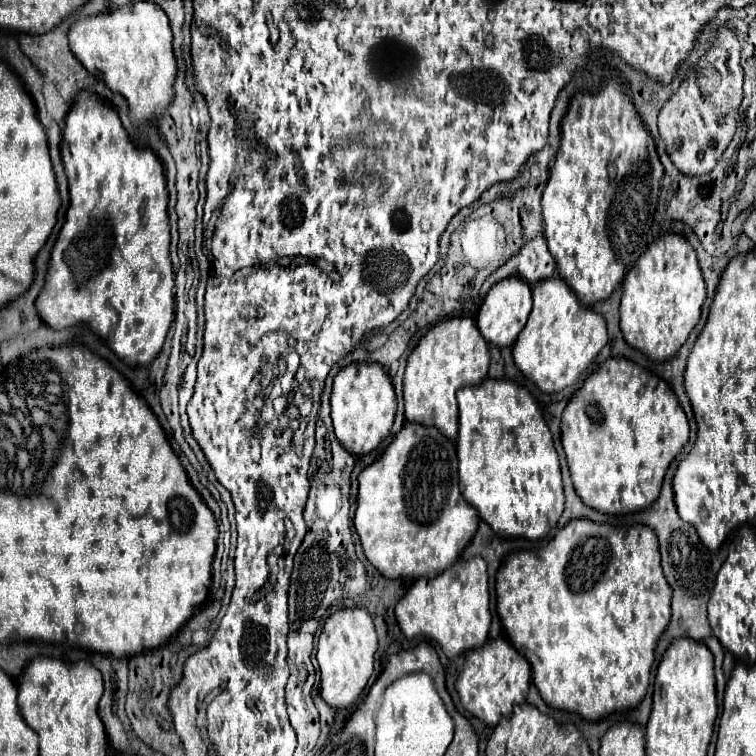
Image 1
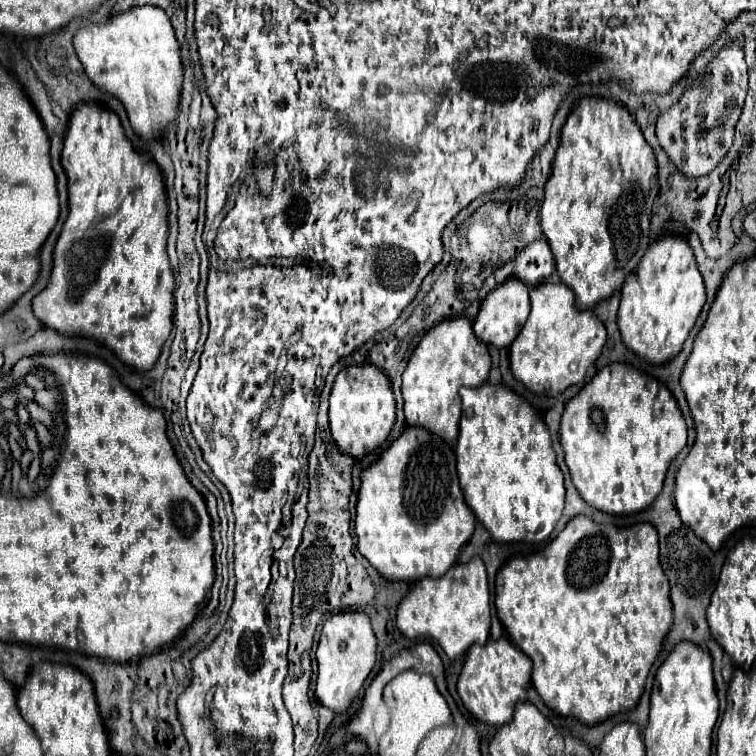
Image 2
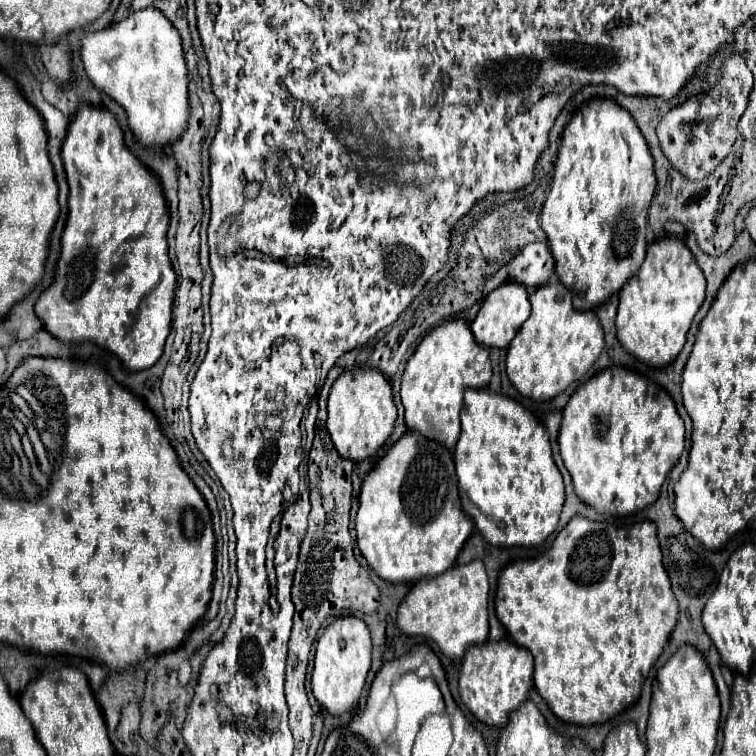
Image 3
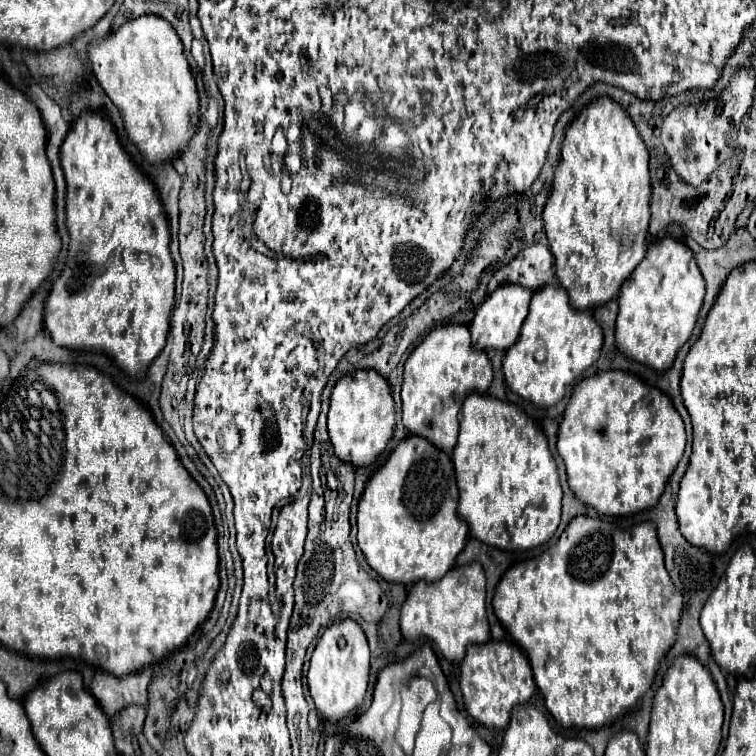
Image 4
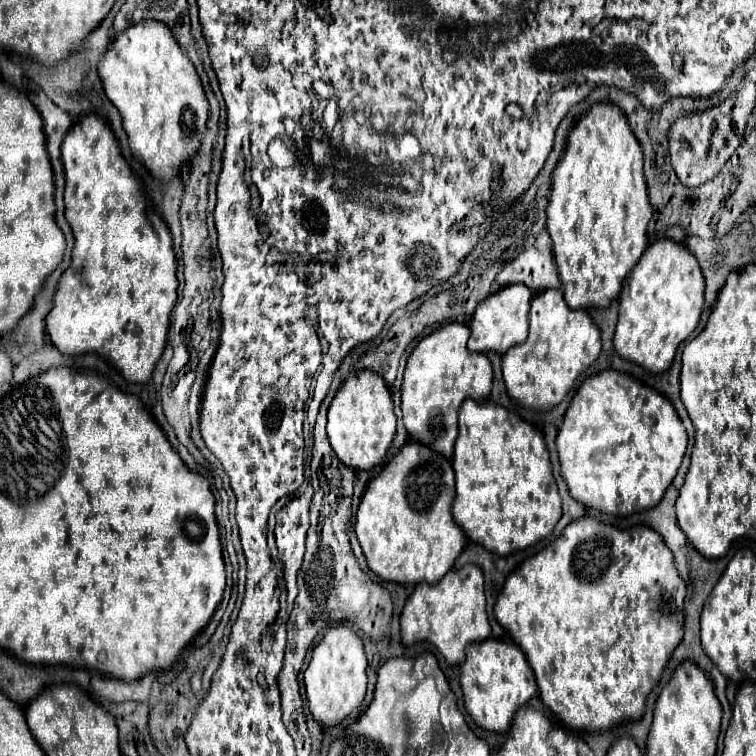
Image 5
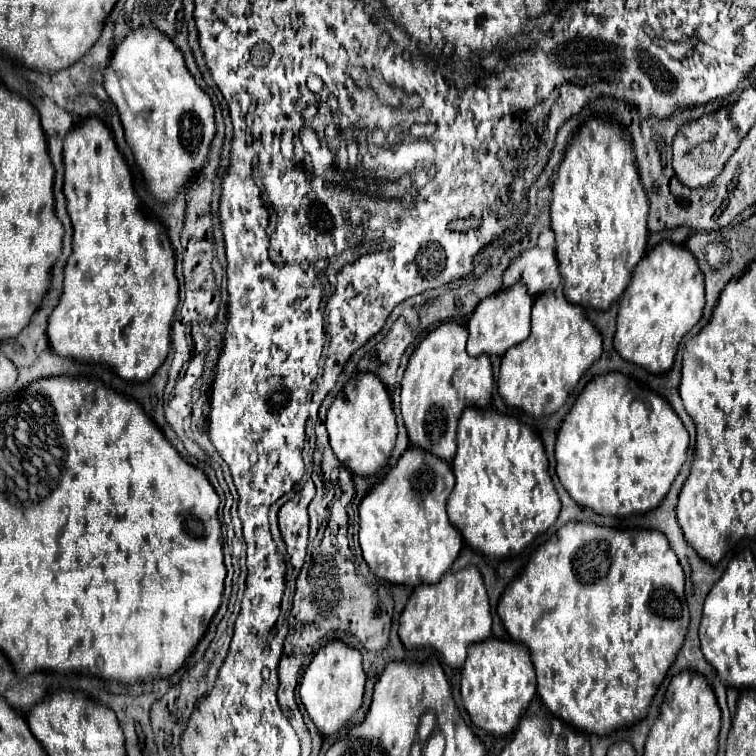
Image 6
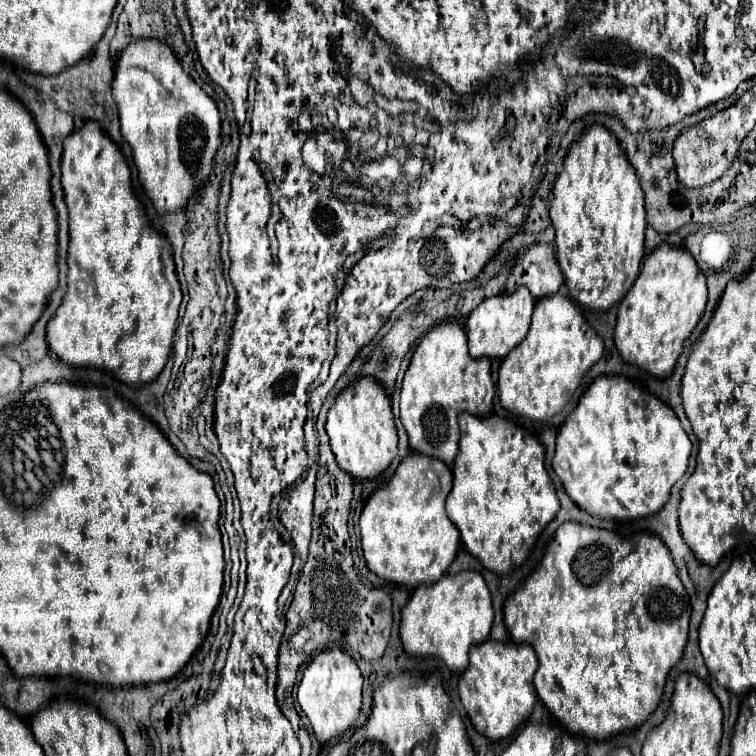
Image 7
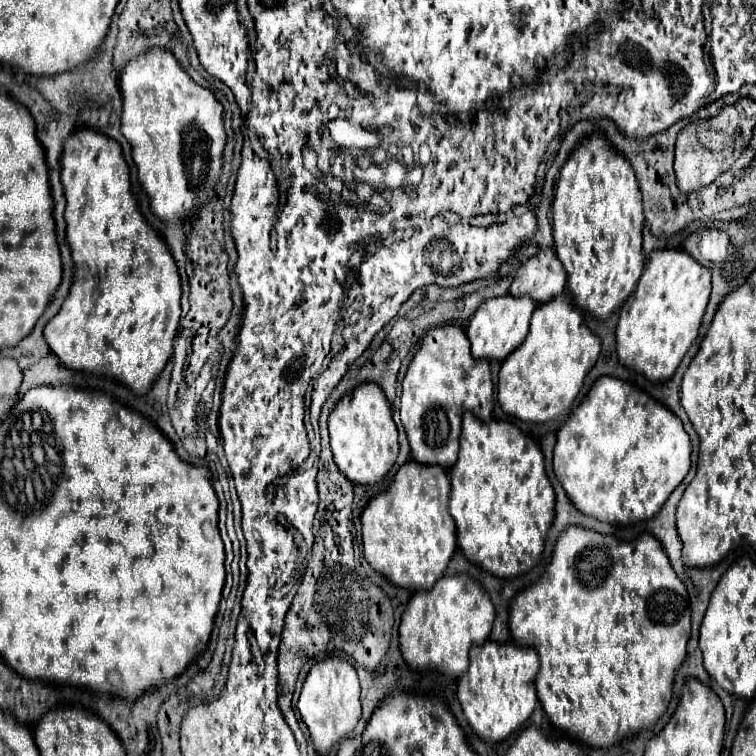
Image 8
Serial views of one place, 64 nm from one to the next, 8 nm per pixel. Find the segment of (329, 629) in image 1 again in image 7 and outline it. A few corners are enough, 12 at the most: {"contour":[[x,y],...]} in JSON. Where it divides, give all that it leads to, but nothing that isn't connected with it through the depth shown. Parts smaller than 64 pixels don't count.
{"contour":[[340,648],[304,670],[298,704],[322,746],[356,724],[362,674]]}

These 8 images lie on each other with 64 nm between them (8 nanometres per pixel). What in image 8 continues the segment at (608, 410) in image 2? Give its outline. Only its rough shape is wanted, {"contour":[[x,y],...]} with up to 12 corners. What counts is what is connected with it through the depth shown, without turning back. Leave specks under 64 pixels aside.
{"contour":[[598,378],[556,436],[576,508],[630,526],[688,470],[680,418]]}

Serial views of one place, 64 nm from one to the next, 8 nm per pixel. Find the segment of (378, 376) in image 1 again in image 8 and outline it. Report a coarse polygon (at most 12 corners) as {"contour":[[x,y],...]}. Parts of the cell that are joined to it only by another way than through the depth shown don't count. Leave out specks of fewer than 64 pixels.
{"contour":[[364,382],[332,410],[334,462],[378,484],[398,458],[392,406]]}

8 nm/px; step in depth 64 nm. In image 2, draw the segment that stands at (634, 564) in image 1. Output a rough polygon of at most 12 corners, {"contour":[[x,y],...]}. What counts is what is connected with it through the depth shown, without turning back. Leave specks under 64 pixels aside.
{"contour":[[572,518],[496,576],[546,706],[636,708],[672,626],[650,522]]}

